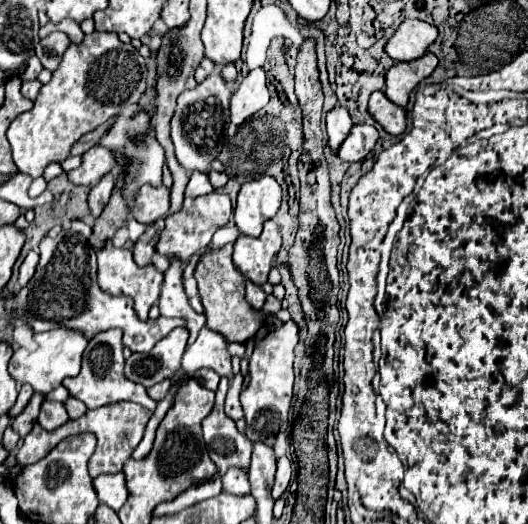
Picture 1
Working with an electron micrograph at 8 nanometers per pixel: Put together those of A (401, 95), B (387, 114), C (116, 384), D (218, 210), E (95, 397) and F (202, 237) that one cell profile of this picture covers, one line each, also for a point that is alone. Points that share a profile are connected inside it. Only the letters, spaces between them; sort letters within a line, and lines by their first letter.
A
B
C E
D F

